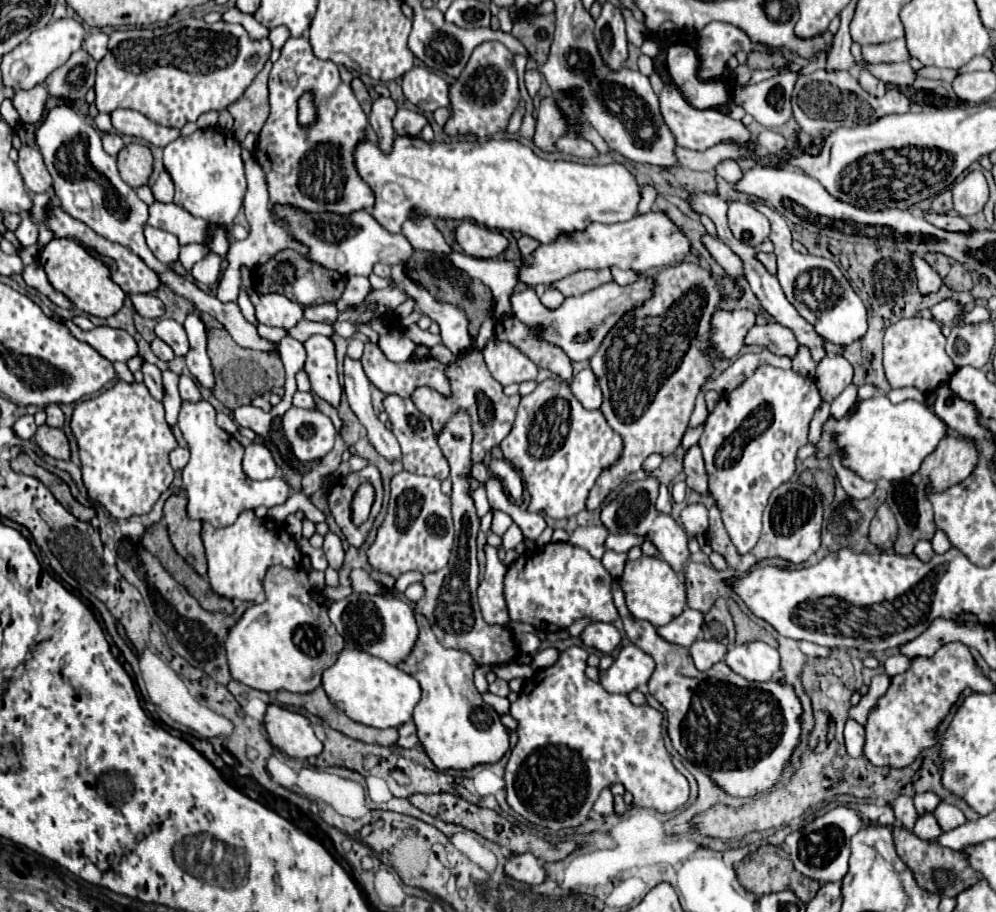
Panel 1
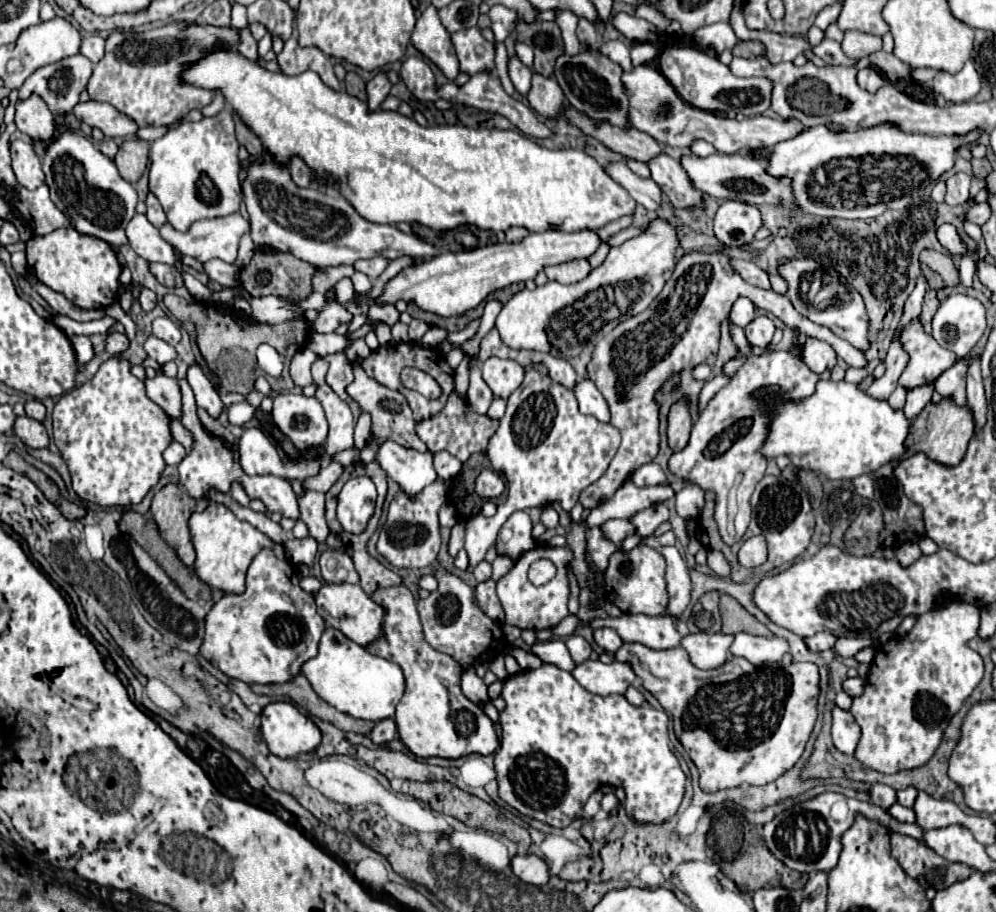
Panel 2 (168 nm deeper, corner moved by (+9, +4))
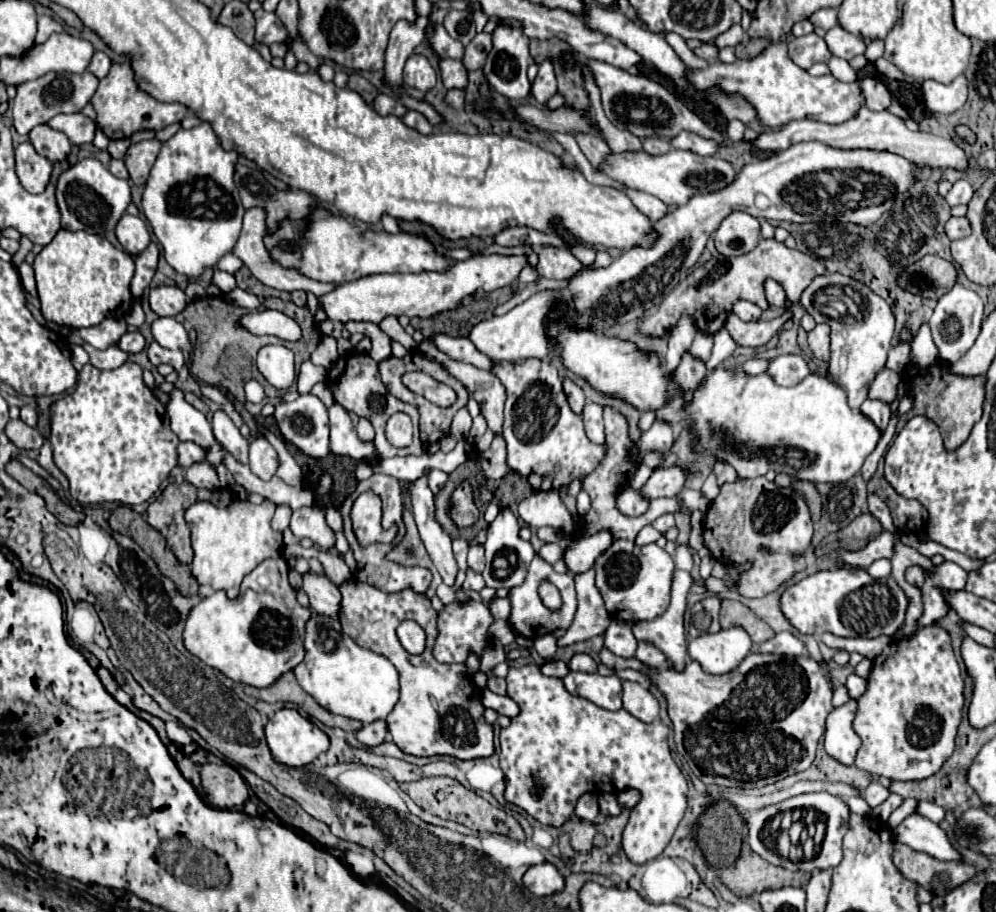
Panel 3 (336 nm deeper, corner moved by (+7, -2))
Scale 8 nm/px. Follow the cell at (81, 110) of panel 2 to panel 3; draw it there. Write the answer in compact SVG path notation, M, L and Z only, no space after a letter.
M75 113L75 115L57 115L47 121L51 129L59 129L69 137L73 145L85 145L93 141L93 133L97 129L97 123L91 121L89 117Z

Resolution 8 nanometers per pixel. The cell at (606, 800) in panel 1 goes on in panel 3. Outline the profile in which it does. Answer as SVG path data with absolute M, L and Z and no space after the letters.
M585 793L579 797L577 805L575 805L575 815L583 821L593 821L599 813L599 805L597 805L597 795L595 793Z

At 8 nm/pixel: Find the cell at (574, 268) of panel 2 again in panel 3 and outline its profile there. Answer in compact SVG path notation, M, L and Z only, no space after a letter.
M539 247L537 251L539 263L537 273L547 279L569 279L573 277L583 265L579 259L575 259L565 247Z

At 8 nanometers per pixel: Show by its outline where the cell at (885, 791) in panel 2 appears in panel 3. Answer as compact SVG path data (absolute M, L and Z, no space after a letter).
M871 783L871 785L865 789L865 801L867 801L871 807L881 805L887 797L889 797L889 791L887 791L883 785L879 785L879 783Z

